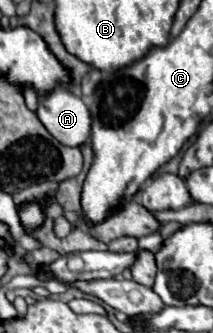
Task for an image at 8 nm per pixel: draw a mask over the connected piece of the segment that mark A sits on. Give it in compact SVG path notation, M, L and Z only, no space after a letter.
M66 86L52 88L46 96L40 96L36 116L64 146L82 146L90 138L90 112L80 96Z

